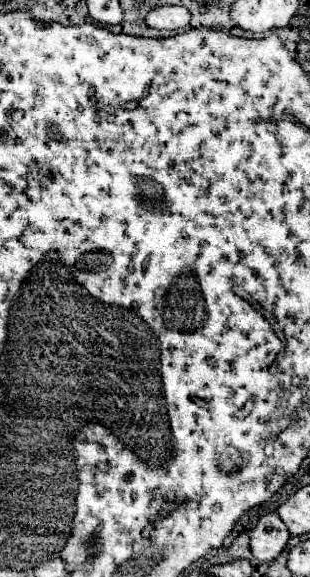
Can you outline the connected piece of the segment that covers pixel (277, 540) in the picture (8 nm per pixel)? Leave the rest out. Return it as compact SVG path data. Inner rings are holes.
M277 513L263 515L251 531L251 551L259 561L275 559L289 541L289 531Z

